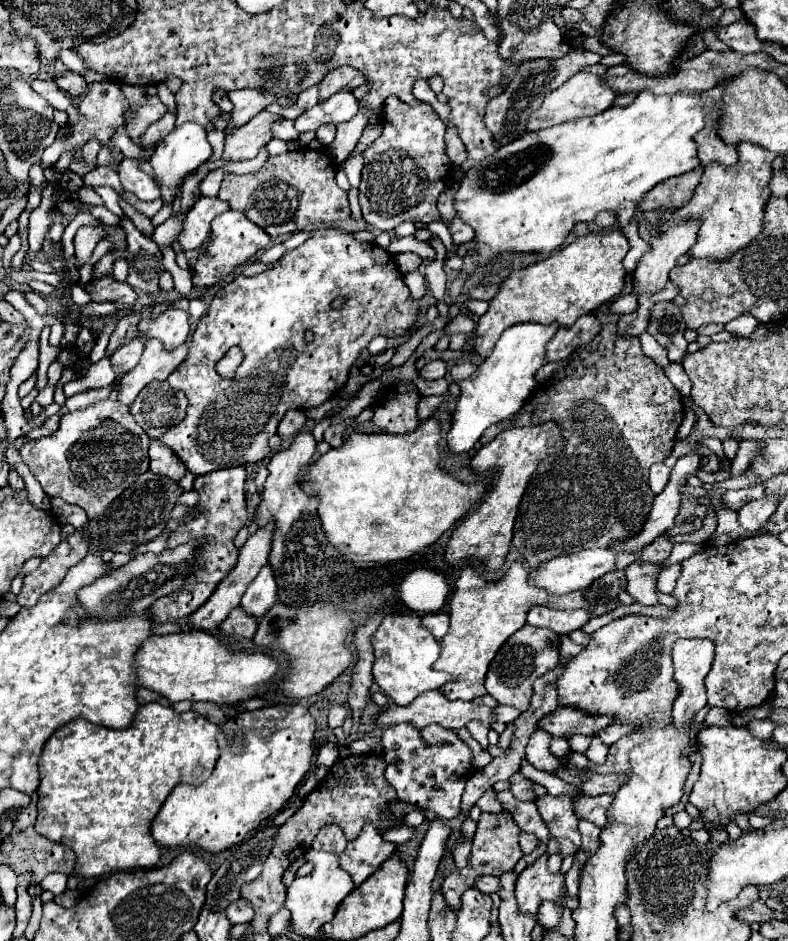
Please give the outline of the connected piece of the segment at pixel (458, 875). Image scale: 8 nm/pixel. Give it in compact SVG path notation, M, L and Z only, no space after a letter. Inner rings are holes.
M482 812L480 820L478 820L478 830L476 830L474 840L472 840L472 854L470 854L466 868L462 868L462 870L456 868L448 878L444 878L442 894L446 900L446 910L458 912L460 910L460 898L462 898L464 890L472 888L480 876L502 876L504 872L512 870L522 856L524 854L518 846L518 826L512 822L512 818L506 812L502 812L502 814Z

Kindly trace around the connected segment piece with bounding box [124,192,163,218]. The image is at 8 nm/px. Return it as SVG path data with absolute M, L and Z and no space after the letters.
M124 192L124 200L126 200L128 204L132 204L140 214L144 214L144 216L148 216L148 218L154 218L163 206L161 199L154 200L152 202L145 202L138 200L138 198L136 198L134 194L130 194L130 192Z

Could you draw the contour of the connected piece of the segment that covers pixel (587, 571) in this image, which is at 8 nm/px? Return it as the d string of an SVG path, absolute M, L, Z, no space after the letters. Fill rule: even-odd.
M610 548L580 550L532 568L530 580L552 594L568 594L572 590L588 588L596 578L612 572L614 566L614 552Z

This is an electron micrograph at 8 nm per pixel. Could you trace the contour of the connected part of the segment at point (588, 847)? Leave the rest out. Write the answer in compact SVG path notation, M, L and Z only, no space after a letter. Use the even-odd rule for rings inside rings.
M580 820L578 830L580 830L580 834L582 834L580 852L586 854L586 862L588 862L588 858L596 854L596 848L600 848L600 830L598 830L596 824L592 824L592 822L588 822L588 820Z

